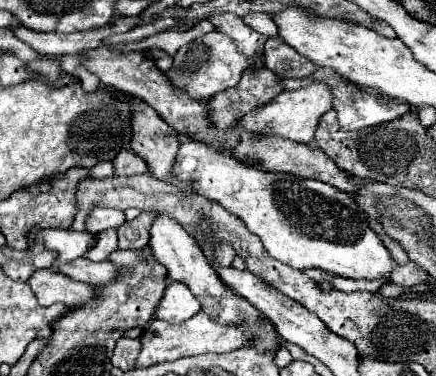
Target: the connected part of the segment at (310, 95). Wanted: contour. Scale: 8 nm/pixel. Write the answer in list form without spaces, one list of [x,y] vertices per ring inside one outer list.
[[[312,83],[312,85],[308,85],[304,89],[298,89],[298,91],[283,91],[278,97],[274,97],[270,103],[266,103],[266,105],[254,109],[254,113],[248,113],[246,117],[242,117],[242,121],[238,123],[238,129],[234,129],[226,137],[226,143],[222,145],[222,151],[230,153],[230,149],[234,149],[238,145],[238,139],[240,139],[242,133],[274,135],[274,137],[290,139],[294,143],[312,143],[314,141],[314,131],[318,127],[318,119],[328,109],[332,109],[332,93],[330,93],[328,85]]]

